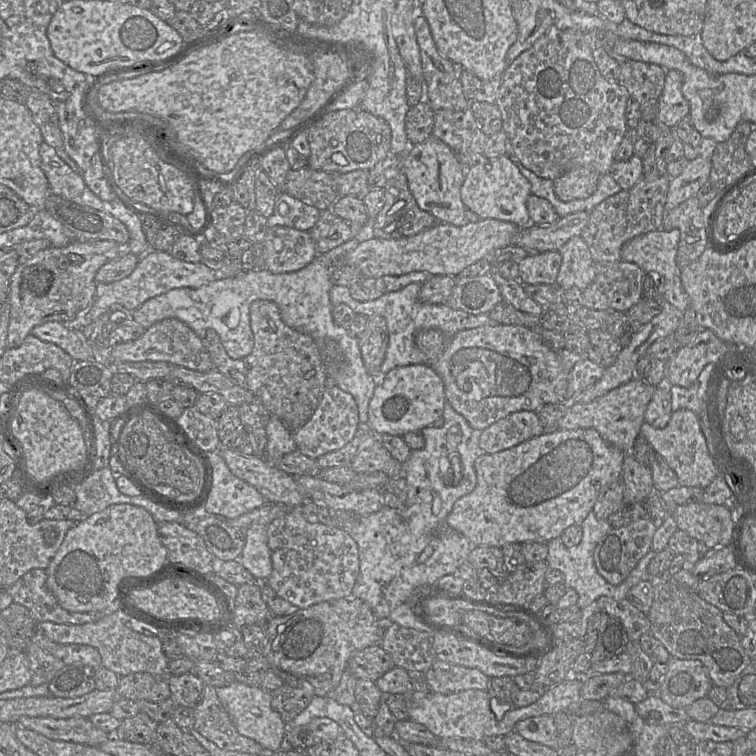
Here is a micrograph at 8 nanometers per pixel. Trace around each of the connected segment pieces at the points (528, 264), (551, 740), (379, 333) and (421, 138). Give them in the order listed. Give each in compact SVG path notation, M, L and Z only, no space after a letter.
M543 251L529 255L519 264L519 280L524 284L555 284L561 266L559 251Z
M542 715L518 721L514 732L524 739L557 749L557 731L554 715Z
M382 316L368 317L366 327L358 337L358 345L367 372L378 376L388 346L388 328Z
M420 101L410 107L405 118L405 131L410 145L426 141L434 127L435 111L427 101Z

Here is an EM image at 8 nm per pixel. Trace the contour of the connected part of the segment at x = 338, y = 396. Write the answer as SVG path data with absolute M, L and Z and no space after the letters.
M328 383L317 409L309 421L294 433L294 440L299 451L317 459L328 452L343 448L355 436L358 424L359 412L353 396L337 385Z

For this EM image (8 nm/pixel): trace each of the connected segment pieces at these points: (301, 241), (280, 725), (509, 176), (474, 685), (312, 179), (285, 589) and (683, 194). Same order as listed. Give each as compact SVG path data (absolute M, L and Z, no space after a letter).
M286 226L268 228L262 249L264 268L274 274L298 271L317 256L308 231Z
M234 681L229 686L217 687L216 693L240 735L256 741L266 753L280 750L281 742L287 732L287 725L280 714L272 708L270 692L264 691L259 686L248 686Z
M509 156L482 158L470 168L466 168L461 186L461 200L466 208L481 219L497 219L525 228L531 224L527 210L527 199L531 195L531 184L523 176Z
M435 659L424 674L424 680L431 692L449 695L463 690L477 689L487 691L490 678L480 670L450 664Z
M308 165L300 170L290 170L284 185L283 191L305 203L308 203L320 211L330 209L332 204L338 199L338 194L335 191L335 175L343 173L328 173L317 171L310 168Z
M298 509L267 526L273 571L266 583L284 600L305 609L320 602L349 597L359 574L358 546L344 527L311 521Z
M697 158L688 161L680 175L670 180L665 203L665 212L679 206L692 196L707 182L711 172L711 158Z

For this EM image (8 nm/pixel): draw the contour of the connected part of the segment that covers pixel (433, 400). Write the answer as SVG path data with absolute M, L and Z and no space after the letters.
M412 364L399 366L390 370L383 381L378 381L374 394L369 403L368 423L377 435L399 435L411 431L420 431L432 425L442 417L446 404L445 388L442 378L427 364Z

